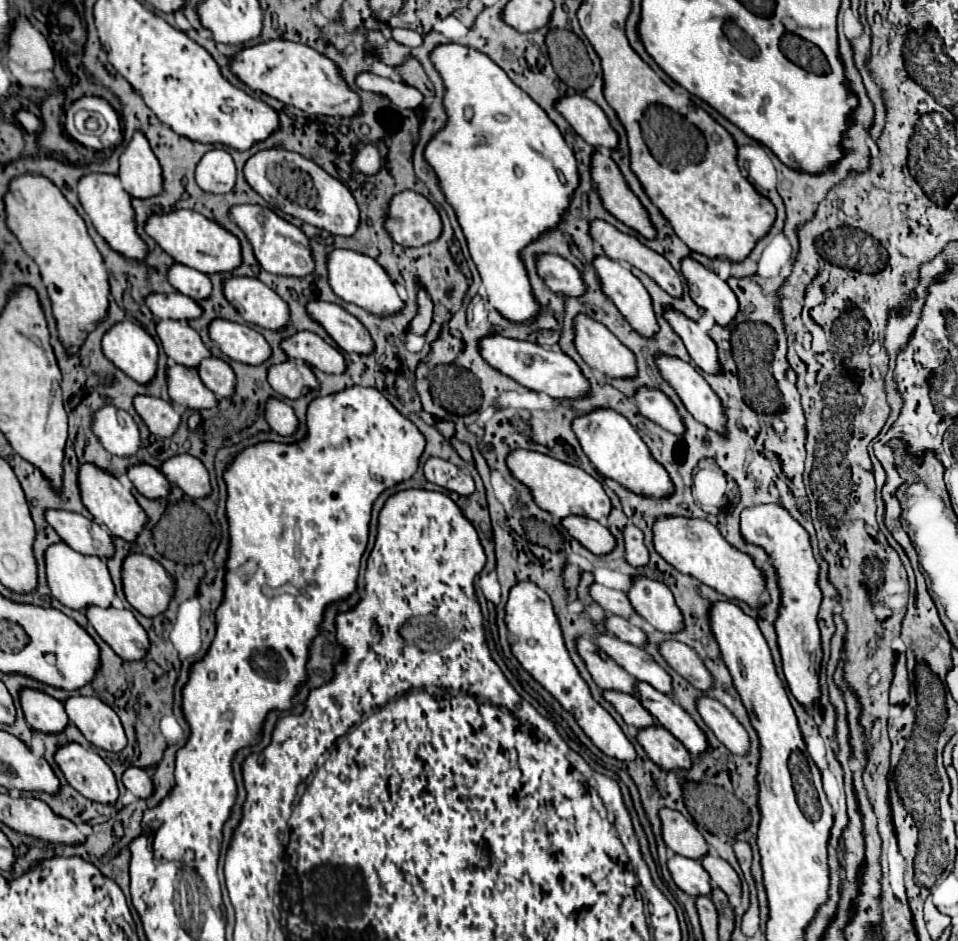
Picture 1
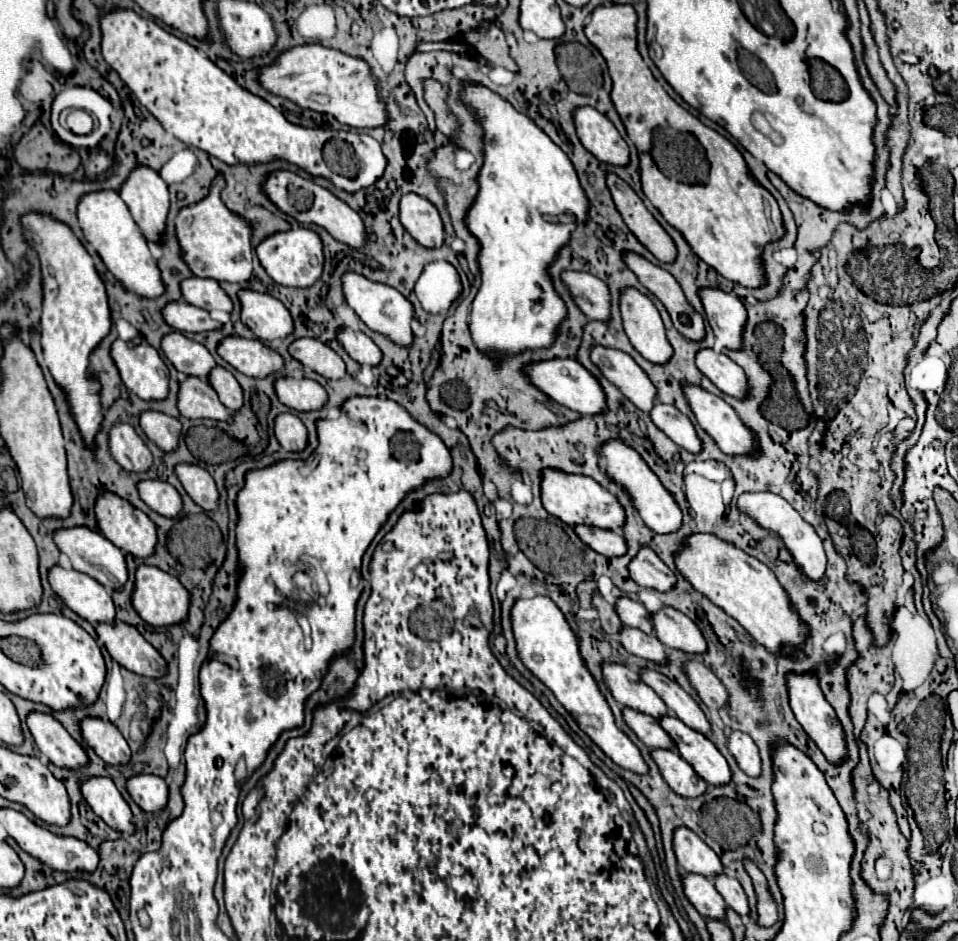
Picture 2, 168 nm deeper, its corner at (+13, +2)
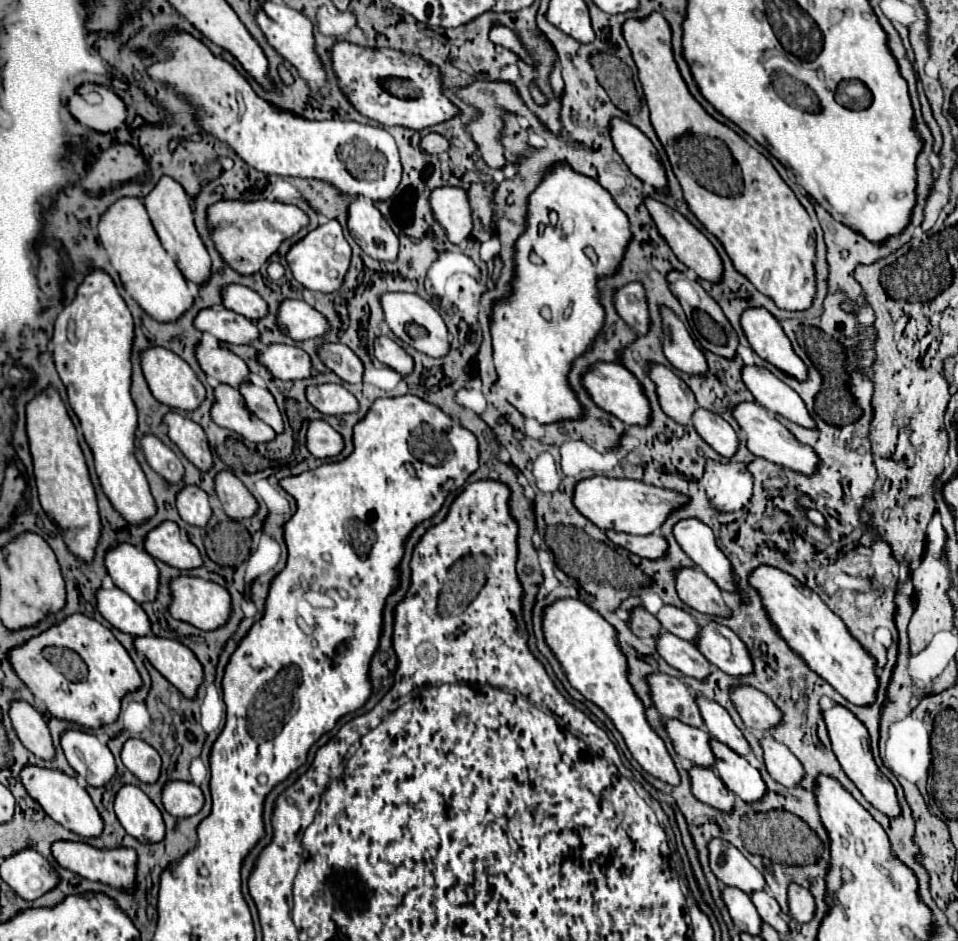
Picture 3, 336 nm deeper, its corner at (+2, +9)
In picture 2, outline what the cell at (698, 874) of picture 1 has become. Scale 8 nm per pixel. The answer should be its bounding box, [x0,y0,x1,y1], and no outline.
[682,873,726,921]

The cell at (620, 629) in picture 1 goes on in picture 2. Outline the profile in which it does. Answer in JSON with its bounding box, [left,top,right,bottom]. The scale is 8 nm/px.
[620,627,666,663]

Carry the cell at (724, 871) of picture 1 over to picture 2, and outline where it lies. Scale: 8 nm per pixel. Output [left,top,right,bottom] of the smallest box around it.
[712,871,748,915]

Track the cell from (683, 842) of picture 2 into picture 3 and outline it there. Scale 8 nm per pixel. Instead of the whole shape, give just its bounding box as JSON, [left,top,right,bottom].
[709,838,765,894]

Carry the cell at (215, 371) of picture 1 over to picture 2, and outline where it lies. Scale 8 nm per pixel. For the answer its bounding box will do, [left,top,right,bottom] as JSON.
[206,367,242,411]

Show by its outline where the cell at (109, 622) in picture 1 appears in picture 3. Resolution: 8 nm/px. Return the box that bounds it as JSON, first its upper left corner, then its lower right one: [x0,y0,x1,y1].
[135,634,203,698]

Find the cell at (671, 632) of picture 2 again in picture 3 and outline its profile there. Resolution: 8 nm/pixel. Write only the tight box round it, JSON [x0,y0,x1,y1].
[695,622,753,678]

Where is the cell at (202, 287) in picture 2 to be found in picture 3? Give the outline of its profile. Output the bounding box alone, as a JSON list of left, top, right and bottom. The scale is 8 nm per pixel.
[223,284,267,320]

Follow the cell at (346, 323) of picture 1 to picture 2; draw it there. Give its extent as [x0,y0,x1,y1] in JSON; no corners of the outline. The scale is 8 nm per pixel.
[336,327,382,365]

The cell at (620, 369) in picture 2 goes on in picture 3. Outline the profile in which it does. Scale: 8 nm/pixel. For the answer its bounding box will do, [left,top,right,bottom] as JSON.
[651,364,697,426]

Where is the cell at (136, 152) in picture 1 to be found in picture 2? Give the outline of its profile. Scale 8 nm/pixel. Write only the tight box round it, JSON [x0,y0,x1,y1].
[118,165,170,243]

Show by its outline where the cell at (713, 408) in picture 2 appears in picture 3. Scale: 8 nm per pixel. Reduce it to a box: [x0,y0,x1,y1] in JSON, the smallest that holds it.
[733,402,821,476]

